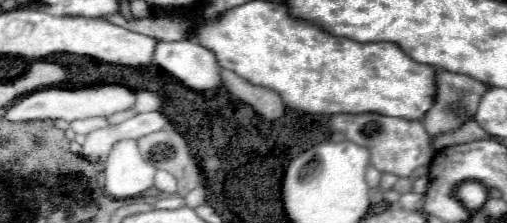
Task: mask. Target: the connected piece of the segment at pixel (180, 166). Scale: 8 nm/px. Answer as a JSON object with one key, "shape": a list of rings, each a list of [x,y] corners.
{"shape":[[[171,123],[169,129],[149,133],[137,141],[139,151],[145,159],[153,161],[157,169],[165,169],[175,175],[179,183],[179,195],[195,189],[201,183],[201,169],[191,153],[187,141],[177,133]]]}

